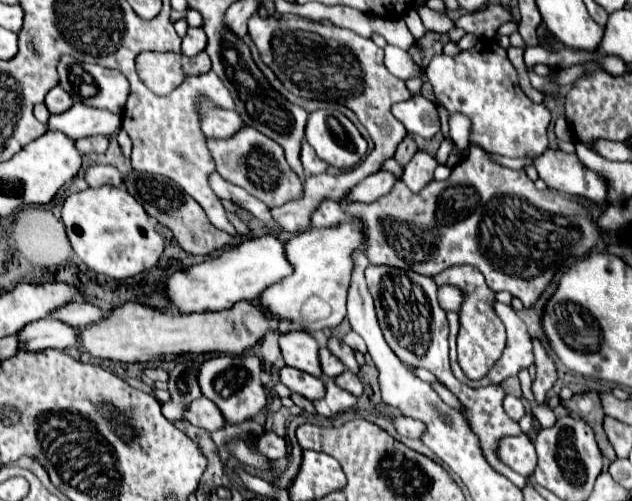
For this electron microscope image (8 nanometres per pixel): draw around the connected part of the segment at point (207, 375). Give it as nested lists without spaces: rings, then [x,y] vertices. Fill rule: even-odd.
[[[218,355],[200,365],[200,389],[204,397],[212,399],[220,407],[226,421],[242,423],[266,407],[266,391],[260,373],[262,363],[256,355]]]

